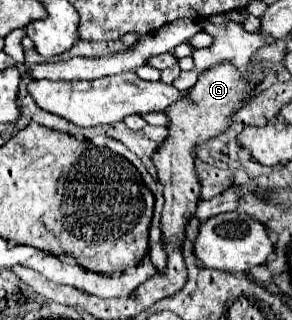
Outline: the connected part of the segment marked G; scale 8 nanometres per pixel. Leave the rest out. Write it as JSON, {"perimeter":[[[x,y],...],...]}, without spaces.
{"perimeter":[[[220,64],[212,70],[206,70],[198,76],[198,82],[194,84],[194,88],[188,92],[188,96],[176,104],[172,104],[172,108],[166,112],[168,118],[170,118],[170,134],[166,138],[166,142],[158,148],[158,152],[154,154],[154,164],[158,168],[158,180],[160,184],[164,186],[164,198],[166,198],[166,204],[164,204],[164,210],[162,210],[162,222],[160,222],[160,232],[162,232],[162,244],[168,246],[168,244],[174,244],[178,250],[182,250],[182,242],[186,238],[186,224],[188,220],[194,216],[196,212],[196,206],[198,206],[198,194],[200,194],[200,182],[196,178],[196,172],[194,172],[194,154],[192,154],[192,148],[194,144],[200,144],[200,142],[206,142],[208,138],[212,136],[218,136],[220,132],[224,132],[230,124],[230,118],[232,114],[242,108],[246,102],[246,94],[248,94],[248,72],[246,70],[236,70],[232,64]]]}

